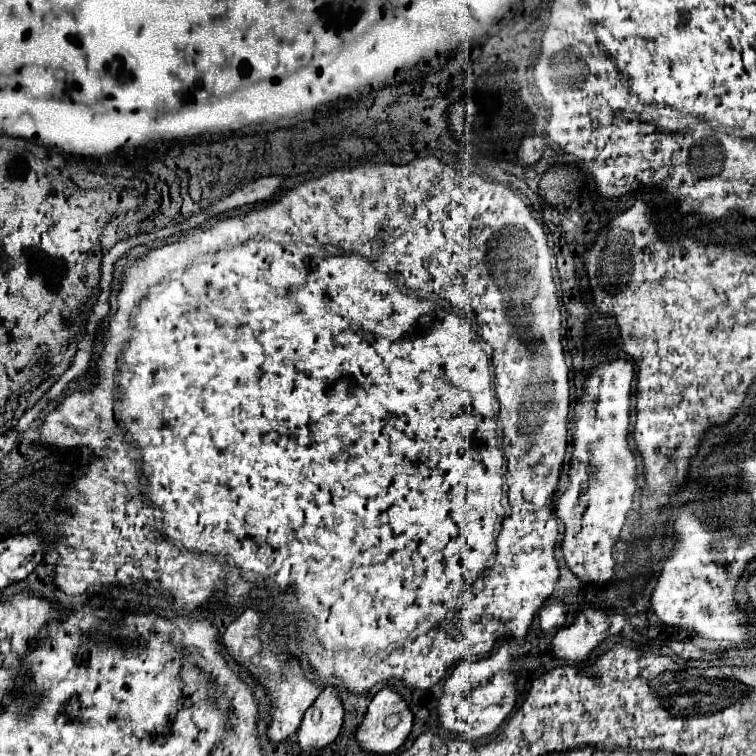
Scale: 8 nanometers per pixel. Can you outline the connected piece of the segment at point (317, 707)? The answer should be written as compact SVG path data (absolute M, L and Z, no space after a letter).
M326 687L308 707L298 727L298 747L302 753L314 753L328 747L342 727L342 701L334 687Z

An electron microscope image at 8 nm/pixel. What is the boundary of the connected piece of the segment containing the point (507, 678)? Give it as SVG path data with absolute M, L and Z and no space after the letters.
M502 645L486 659L470 664L468 660L464 661L460 661L444 683L444 693L436 705L436 721L448 733L460 733L470 741L478 741L492 735L512 711L516 703L516 679L512 671L512 659L508 655L508 645Z

